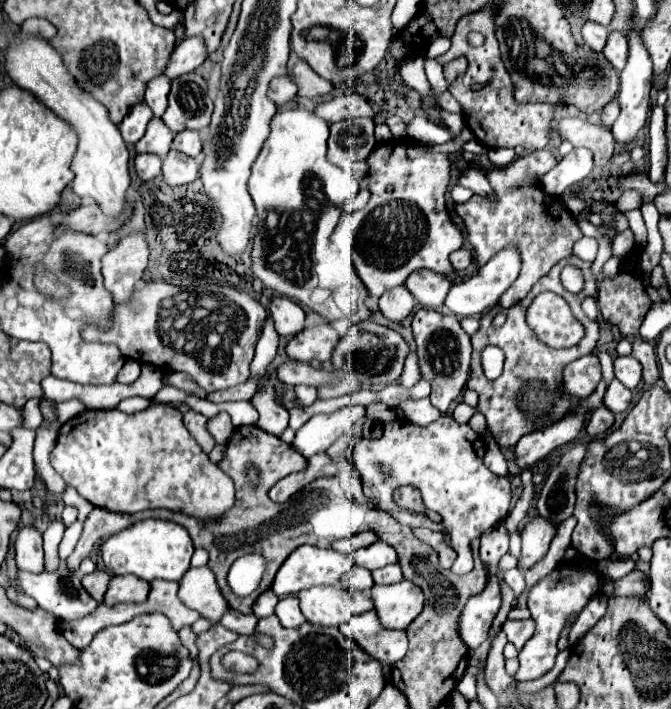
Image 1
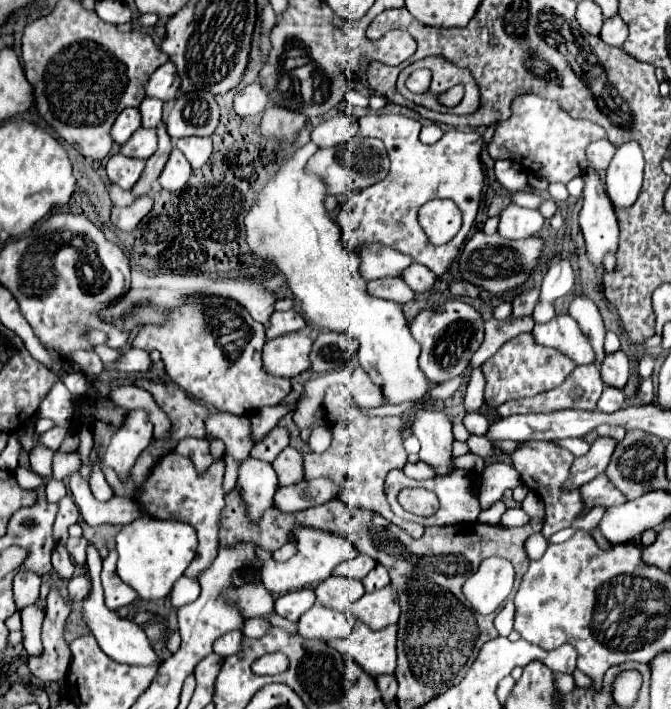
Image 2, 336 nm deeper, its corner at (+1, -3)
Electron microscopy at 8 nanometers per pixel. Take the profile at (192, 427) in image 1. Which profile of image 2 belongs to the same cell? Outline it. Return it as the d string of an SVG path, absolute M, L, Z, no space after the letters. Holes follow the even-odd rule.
M183 438L177 448L175 448L179 454L187 456L193 460L195 468L199 472L207 470L207 466L213 464L213 458L209 454L209 442L205 438Z

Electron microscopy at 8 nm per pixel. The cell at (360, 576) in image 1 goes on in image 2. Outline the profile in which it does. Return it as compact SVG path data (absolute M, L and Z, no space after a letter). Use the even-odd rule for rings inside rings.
M331 576L315 588L315 596L319 604L343 612L349 610L351 604L361 598L361 594L365 594L365 588L359 580L341 578L341 576Z

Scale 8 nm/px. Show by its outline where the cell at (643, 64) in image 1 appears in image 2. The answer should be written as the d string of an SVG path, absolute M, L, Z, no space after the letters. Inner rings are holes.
M635 140L623 142L607 168L607 194L617 208L627 208L635 202L643 180L643 154Z

